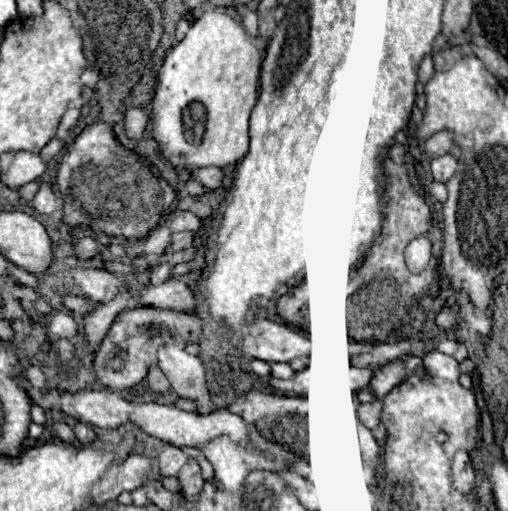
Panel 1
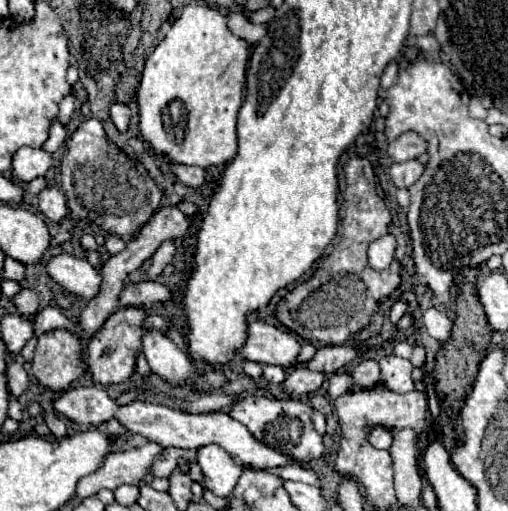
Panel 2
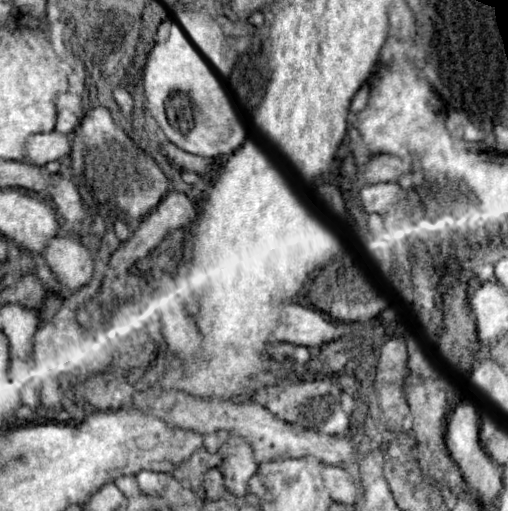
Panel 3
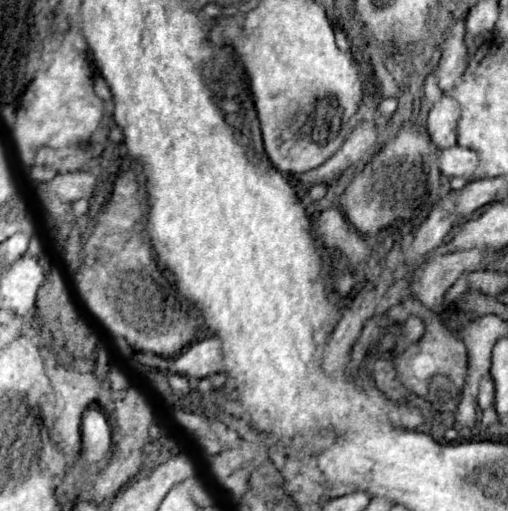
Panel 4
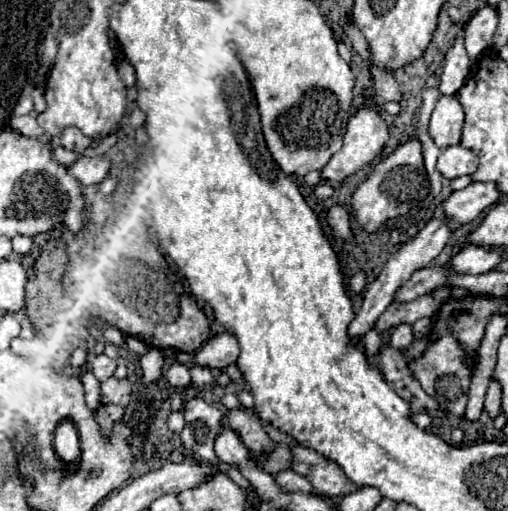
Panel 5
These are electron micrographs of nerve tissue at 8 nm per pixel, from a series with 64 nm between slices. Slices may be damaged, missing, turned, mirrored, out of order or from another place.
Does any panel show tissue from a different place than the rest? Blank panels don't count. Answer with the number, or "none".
none

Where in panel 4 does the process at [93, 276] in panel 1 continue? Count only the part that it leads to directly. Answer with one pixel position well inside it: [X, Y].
[440, 273]

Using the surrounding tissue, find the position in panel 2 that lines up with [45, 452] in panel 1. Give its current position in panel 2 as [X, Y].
[18, 448]

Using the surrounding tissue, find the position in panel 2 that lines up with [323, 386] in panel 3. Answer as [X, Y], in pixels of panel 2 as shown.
[298, 405]

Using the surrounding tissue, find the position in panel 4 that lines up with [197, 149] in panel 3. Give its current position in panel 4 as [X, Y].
[310, 162]

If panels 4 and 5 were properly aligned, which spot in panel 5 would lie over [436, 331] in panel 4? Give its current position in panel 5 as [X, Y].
[443, 331]

